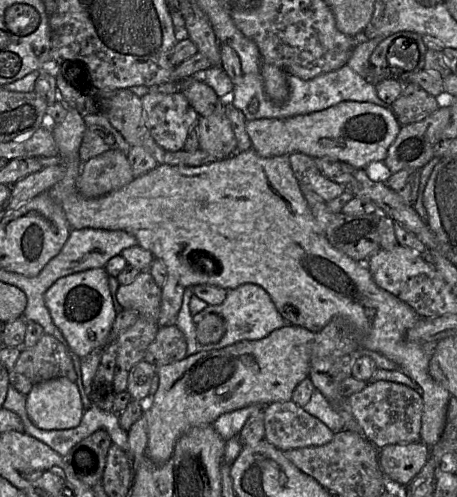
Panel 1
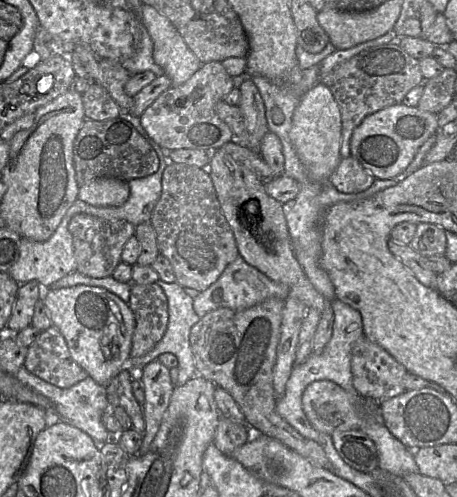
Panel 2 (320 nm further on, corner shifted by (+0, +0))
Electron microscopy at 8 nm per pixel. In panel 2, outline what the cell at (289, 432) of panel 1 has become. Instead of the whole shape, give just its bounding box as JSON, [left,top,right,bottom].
[331,431,379,474]

